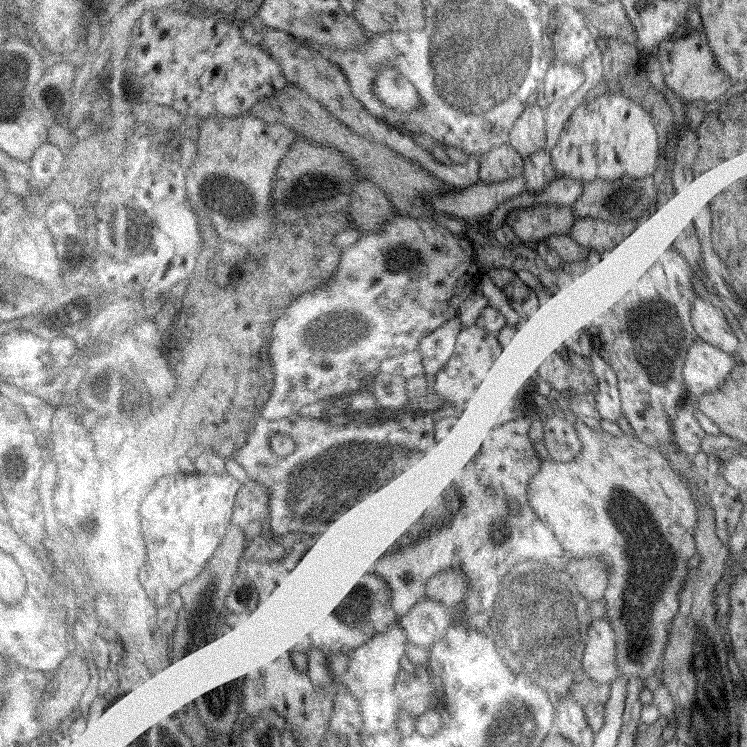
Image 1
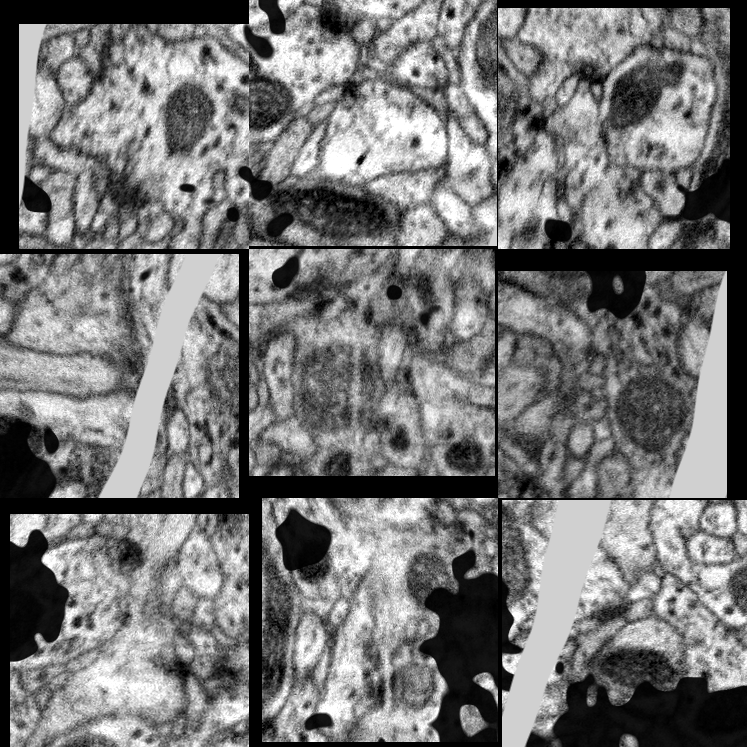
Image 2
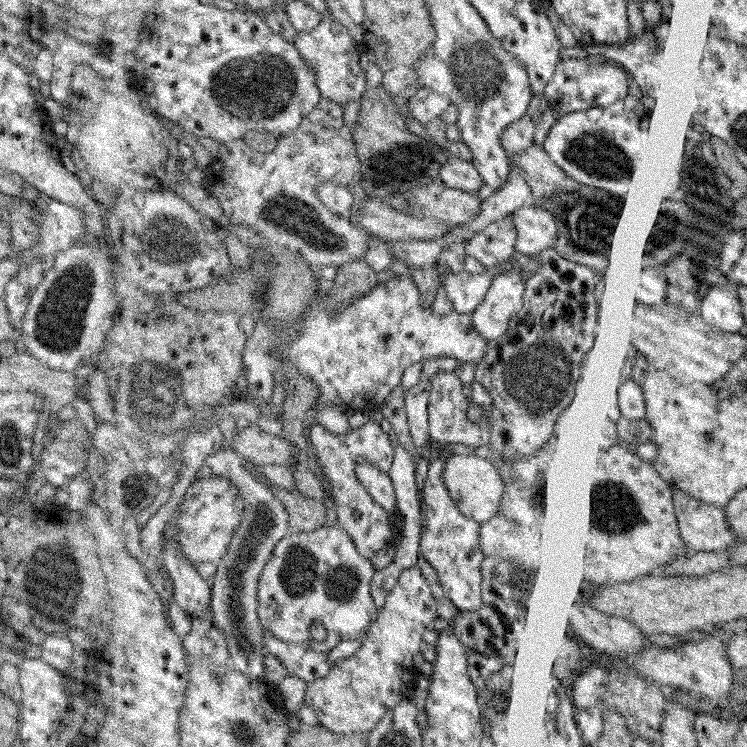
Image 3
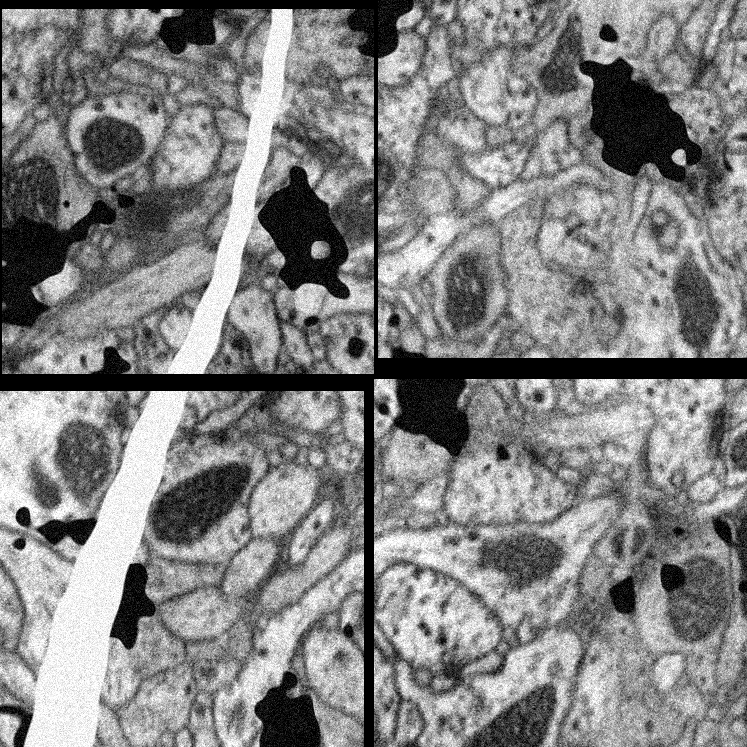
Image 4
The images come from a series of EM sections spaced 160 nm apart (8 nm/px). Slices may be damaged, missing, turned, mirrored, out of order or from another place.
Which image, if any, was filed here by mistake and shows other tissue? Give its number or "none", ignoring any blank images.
none

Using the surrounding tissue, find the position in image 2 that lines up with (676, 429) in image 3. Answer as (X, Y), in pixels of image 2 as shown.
(523, 453)

